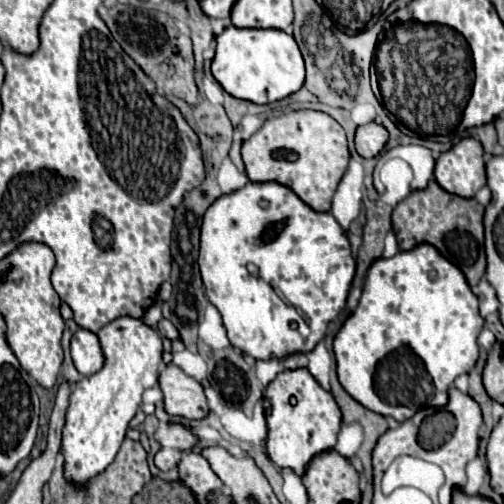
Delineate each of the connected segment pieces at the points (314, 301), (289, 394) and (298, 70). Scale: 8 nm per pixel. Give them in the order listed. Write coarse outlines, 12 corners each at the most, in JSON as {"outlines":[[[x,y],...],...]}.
{"outlines":[[[248,181],[200,229],[230,343],[308,353],[346,305],[334,215]],[[308,369],[266,387],[266,451],[304,473],[342,415]],[[280,29],[216,35],[212,75],[264,105],[302,87],[304,59]]]}

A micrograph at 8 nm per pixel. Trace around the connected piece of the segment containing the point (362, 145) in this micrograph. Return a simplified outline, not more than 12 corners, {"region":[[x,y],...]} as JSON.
{"region":[[378,123],[356,131],[356,151],[376,157],[388,141],[388,131]]}

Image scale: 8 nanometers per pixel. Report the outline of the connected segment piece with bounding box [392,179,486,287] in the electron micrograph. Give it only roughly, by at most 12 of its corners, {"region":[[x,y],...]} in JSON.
{"region":[[434,179],[392,213],[402,251],[432,243],[470,287],[486,273],[484,205]]}

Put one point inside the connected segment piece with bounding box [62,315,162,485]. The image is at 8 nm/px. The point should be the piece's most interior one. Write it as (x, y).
(101, 405)

